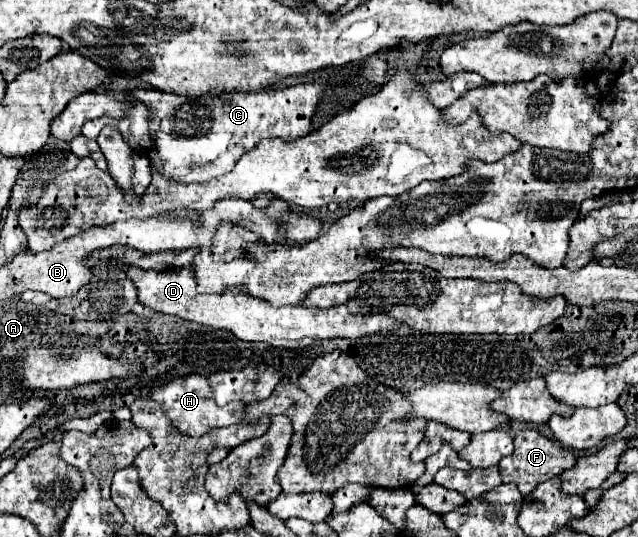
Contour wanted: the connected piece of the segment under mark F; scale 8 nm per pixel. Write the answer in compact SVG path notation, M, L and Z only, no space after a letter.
M520 431L514 437L514 447L516 447L514 453L504 457L498 467L500 467L502 481L504 483L516 483L516 487L520 489L522 495L532 493L538 483L544 483L544 481L560 475L562 471L574 467L574 463L576 463L576 457L570 449L562 447L558 441L554 441L550 437L544 437L538 431Z

